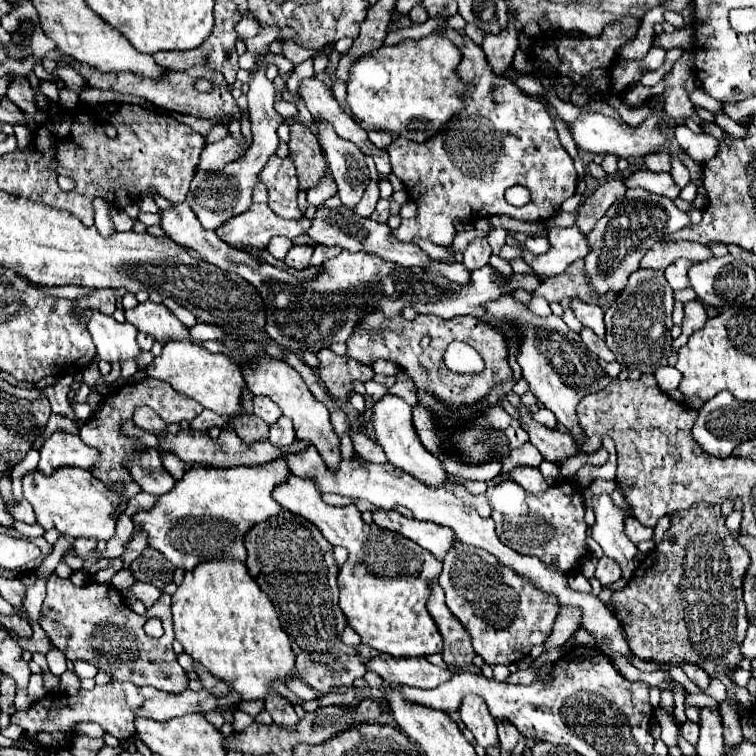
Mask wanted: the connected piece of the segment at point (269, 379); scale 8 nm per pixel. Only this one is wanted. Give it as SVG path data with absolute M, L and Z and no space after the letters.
M262 356L256 362L252 362L248 366L242 366L242 374L246 378L248 388L256 396L268 396L270 400L274 400L280 406L282 414L288 416L294 422L296 436L300 440L310 440L310 444L316 446L316 450L320 452L320 456L326 462L328 470L336 472L336 468L340 464L340 438L338 438L338 434L332 428L330 414L328 414L326 406L320 404L312 396L312 392L308 390L308 386L300 378L300 374L292 366L288 366L286 362L280 362L280 360L268 358L268 356Z

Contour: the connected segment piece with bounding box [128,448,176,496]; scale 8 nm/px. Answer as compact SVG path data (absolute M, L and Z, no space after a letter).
M148 448L146 452L142 452L142 456L138 456L132 464L128 464L128 468L144 492L162 496L170 492L176 484L176 480L164 470L160 456L154 448Z

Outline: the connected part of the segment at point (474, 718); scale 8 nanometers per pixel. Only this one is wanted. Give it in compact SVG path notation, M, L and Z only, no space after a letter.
M464 696L464 702L460 706L460 716L466 728L472 730L480 746L488 748L498 742L496 720L494 716L490 716L490 710L486 708L486 702L480 696Z

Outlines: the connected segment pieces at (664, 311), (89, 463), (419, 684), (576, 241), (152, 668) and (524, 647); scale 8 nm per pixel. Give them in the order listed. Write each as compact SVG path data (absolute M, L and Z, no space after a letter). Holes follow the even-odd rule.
M640 268L630 276L628 286L604 314L606 346L622 366L640 372L656 372L668 364L668 356L672 352L672 306L672 288L668 286L662 270Z
M54 432L40 448L40 472L54 472L60 466L78 466L92 470L98 464L100 452L96 448L86 446L78 436L70 436L64 432Z
M424 656L416 658L372 658L368 660L368 668L372 668L378 676L382 676L390 684L414 686L422 690L436 688L438 684L450 680L452 672L448 668L438 668L430 664Z
M552 226L548 230L548 240L552 248L546 254L532 254L524 246L518 246L520 252L524 252L526 264L540 276L556 276L564 272L576 258L584 258L586 252L590 252L588 240L578 230L578 226L572 228Z
M56 574L48 578L48 594L38 618L40 628L50 642L60 648L68 660L86 660L108 672L114 680L128 680L136 686L154 686L162 692L178 694L188 688L188 676L176 660L173 650L174 629L171 612L172 596L162 594L158 602L146 610L144 616L128 608L120 592L110 584L90 582L76 588L70 580ZM152 618L164 618L164 636L154 640L146 636L142 624Z
M456 542L446 554L444 570L438 580L446 594L446 606L470 632L476 654L490 666L510 666L526 658L532 646L542 644L552 632L560 608L556 600L548 596L546 606L542 594L538 594L530 582L520 578L514 570L498 564L492 554L480 548ZM530 596L538 596L538 600L532 600Z

